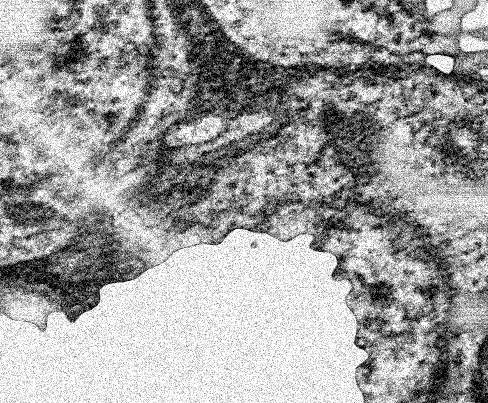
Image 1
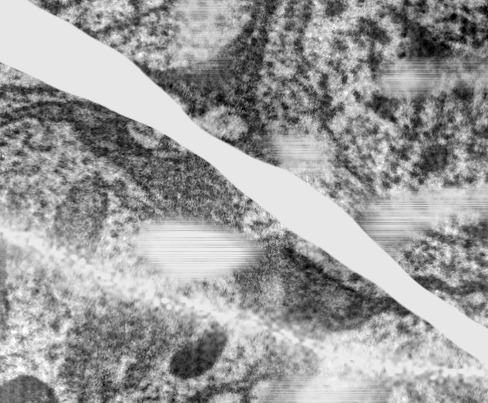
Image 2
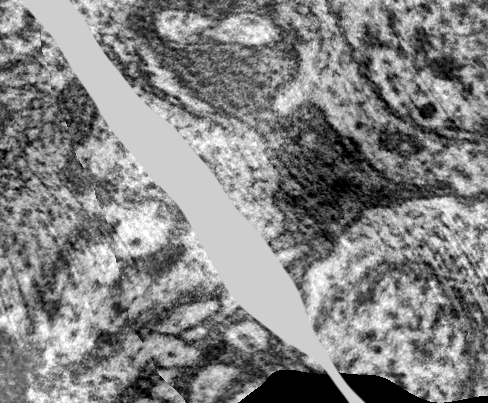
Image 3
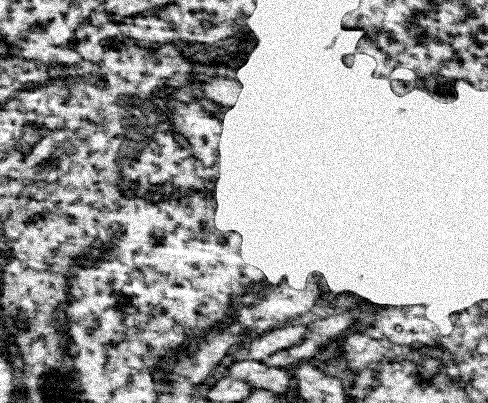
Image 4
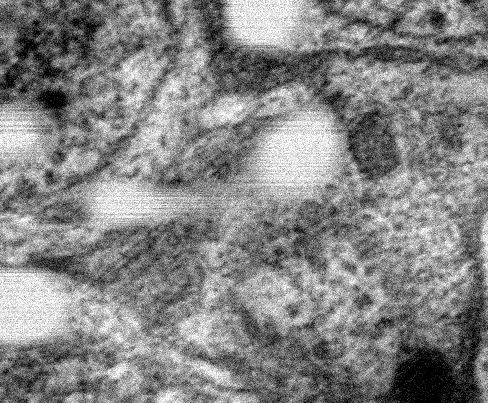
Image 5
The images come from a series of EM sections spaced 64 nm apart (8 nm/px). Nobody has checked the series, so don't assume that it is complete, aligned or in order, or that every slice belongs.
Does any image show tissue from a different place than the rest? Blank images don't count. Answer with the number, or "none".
none

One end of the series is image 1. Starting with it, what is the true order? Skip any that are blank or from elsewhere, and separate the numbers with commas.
1, 4, 5, 3, 2

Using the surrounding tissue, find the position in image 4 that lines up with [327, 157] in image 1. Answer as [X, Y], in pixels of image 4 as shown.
[167, 132]

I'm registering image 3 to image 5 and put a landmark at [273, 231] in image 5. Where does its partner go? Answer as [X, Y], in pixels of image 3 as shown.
[211, 157]

